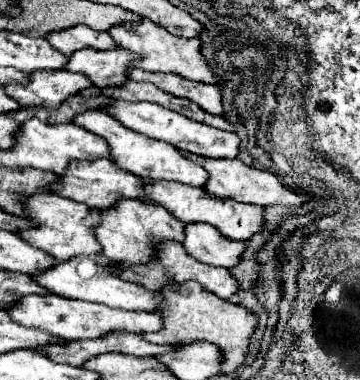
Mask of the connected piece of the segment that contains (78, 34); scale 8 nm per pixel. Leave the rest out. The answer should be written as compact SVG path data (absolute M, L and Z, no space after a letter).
M71 27L71 31L47 35L47 41L67 57L79 49L97 49L97 51L119 49L119 45L113 41L113 37L109 33L91 31L87 27Z

